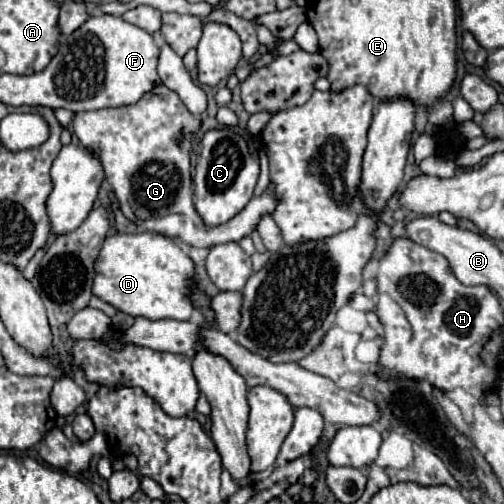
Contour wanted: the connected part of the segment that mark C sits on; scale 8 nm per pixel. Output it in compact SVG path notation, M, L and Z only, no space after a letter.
M232 128L208 130L200 140L200 156L194 176L196 212L206 226L220 226L234 218L254 196L254 188L260 176L260 162L252 156L248 142Z

